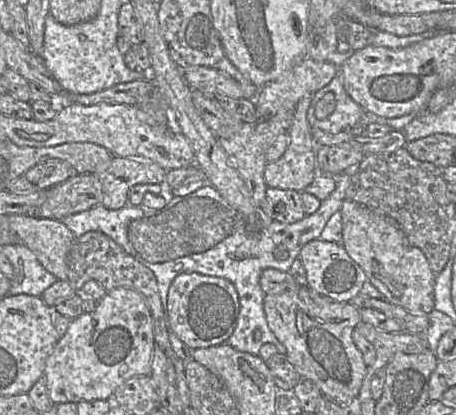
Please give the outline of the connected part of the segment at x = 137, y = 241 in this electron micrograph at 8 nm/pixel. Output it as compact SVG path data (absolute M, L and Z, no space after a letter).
M351 171L337 177L336 189L322 201L320 208L293 224L273 221L259 207L254 207L254 214L241 214L209 183L193 193L172 198L161 209L127 204L112 210L98 204L66 216L62 222L75 238L89 231L106 234L126 253L152 270L165 309L170 285L180 274L199 273L227 279L237 290L240 309L236 327L225 344L237 351L259 356L260 348L271 343L278 353L285 355L285 346L270 330L266 320L263 306L266 293L260 286L260 276L269 268L288 272L303 246L319 239L330 217L339 212L346 200Z

